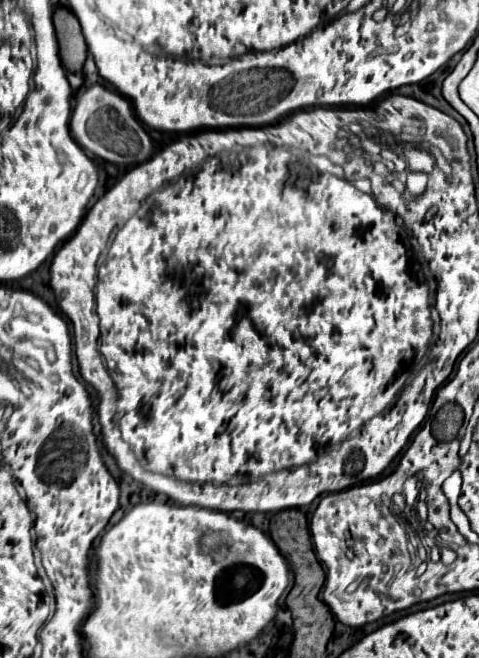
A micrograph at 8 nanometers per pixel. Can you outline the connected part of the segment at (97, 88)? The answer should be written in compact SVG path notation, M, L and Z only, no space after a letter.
M92 85L78 95L78 103L70 117L72 137L90 153L102 157L116 165L138 165L152 155L150 137L146 135L142 123L132 111L132 103L124 95L106 89L104 85Z

